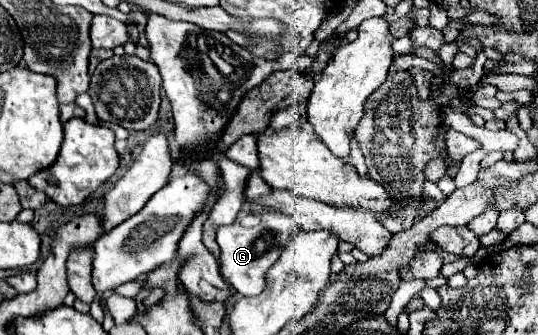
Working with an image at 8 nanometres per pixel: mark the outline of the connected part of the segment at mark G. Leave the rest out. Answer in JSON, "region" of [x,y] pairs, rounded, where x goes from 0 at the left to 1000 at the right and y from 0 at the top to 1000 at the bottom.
{"region":[[[498,630],[483,642],[483,666],[472,678],[454,678],[446,660],[435,660],[431,672],[416,672],[405,684],[405,731],[413,743],[409,767],[409,815],[420,839],[431,845],[431,857],[446,881],[476,881],[491,863],[491,821],[494,809],[513,785],[520,755],[539,719],[539,701],[546,690],[546,660],[535,642]]]}

